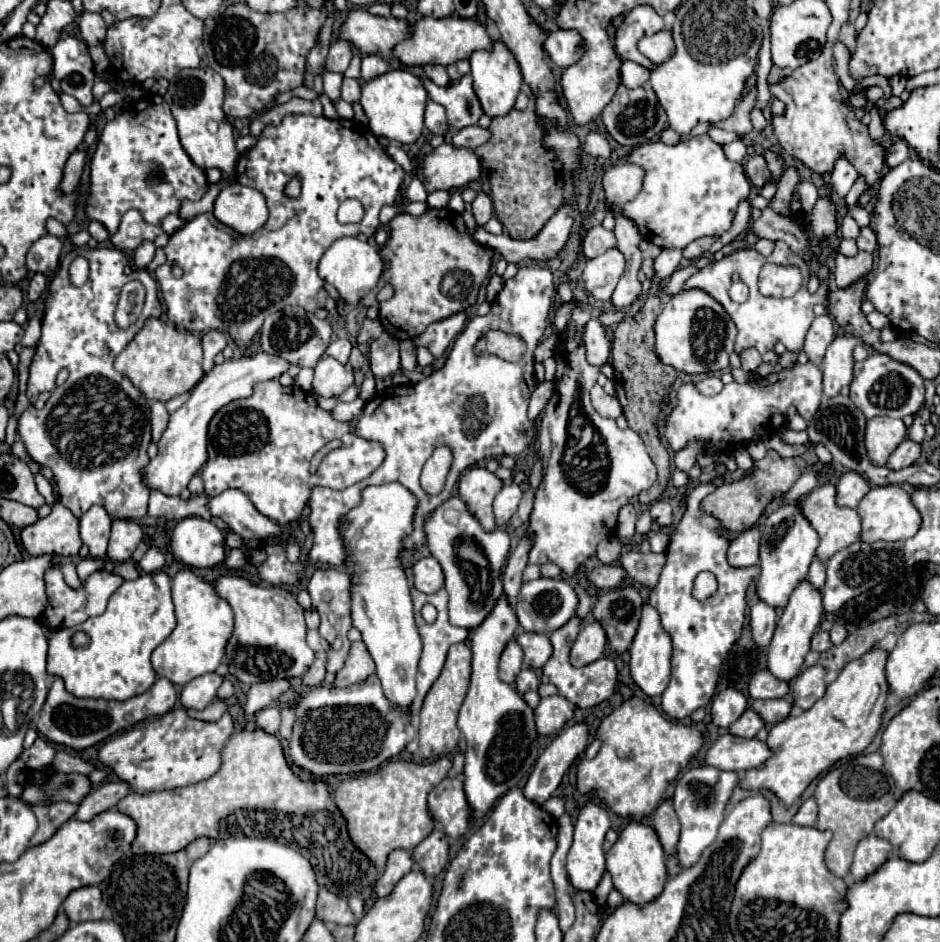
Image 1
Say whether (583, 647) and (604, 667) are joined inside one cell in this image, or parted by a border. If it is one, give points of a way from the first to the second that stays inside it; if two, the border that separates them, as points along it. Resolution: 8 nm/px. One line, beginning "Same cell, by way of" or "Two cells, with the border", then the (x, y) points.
Two cells, with the border (583, 623), (570, 652), (572, 666), (576, 668), (587, 666), (606, 654)

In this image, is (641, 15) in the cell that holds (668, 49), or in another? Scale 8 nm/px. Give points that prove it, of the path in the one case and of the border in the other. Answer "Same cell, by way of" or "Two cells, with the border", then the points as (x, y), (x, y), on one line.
Two cells, with the border (640, 56), (639, 51), (637, 51), (637, 43), (640, 41), (640, 38), (643, 38), (645, 35), (661, 32), (667, 27)

